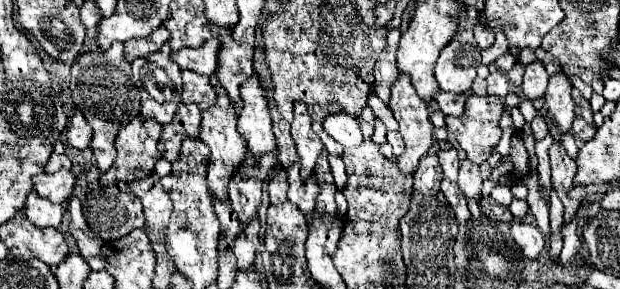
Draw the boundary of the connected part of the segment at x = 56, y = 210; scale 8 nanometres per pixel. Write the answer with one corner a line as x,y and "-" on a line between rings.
31,190
27,194
27,202
25,202
25,216
35,226
59,228
61,218
63,218
63,206
61,204
53,204
53,202
41,198
35,190

